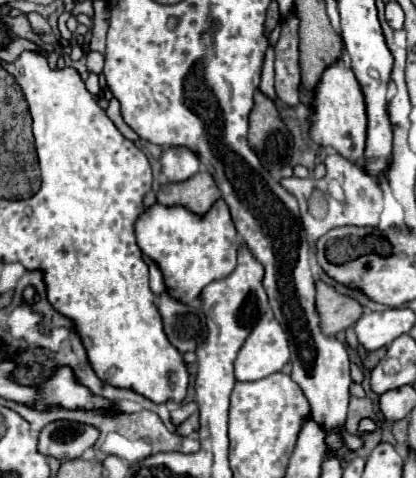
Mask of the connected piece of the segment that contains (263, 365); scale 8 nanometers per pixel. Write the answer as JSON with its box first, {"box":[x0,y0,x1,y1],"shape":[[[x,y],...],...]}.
{"box":[235,310,287,382],"shape":[[[267,310],[237,354],[235,378],[241,382],[261,380],[273,372],[279,372],[287,362],[287,334],[275,320],[273,312]]]}

